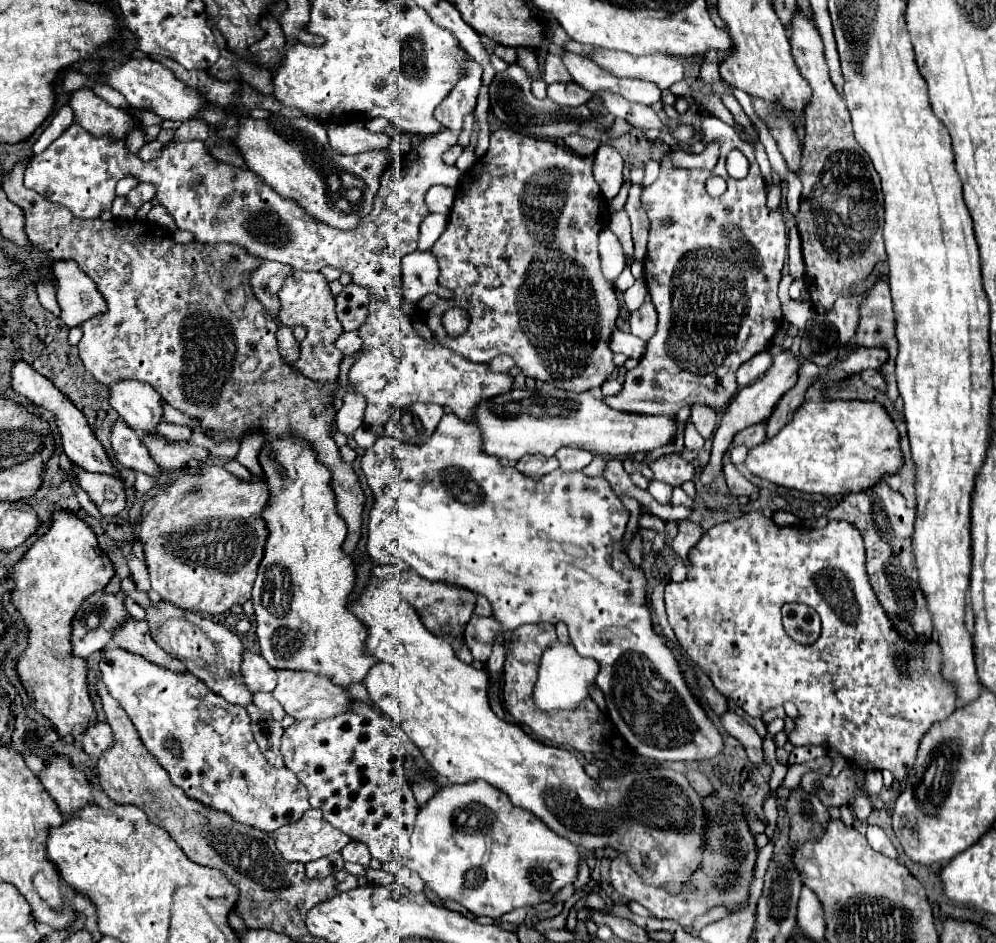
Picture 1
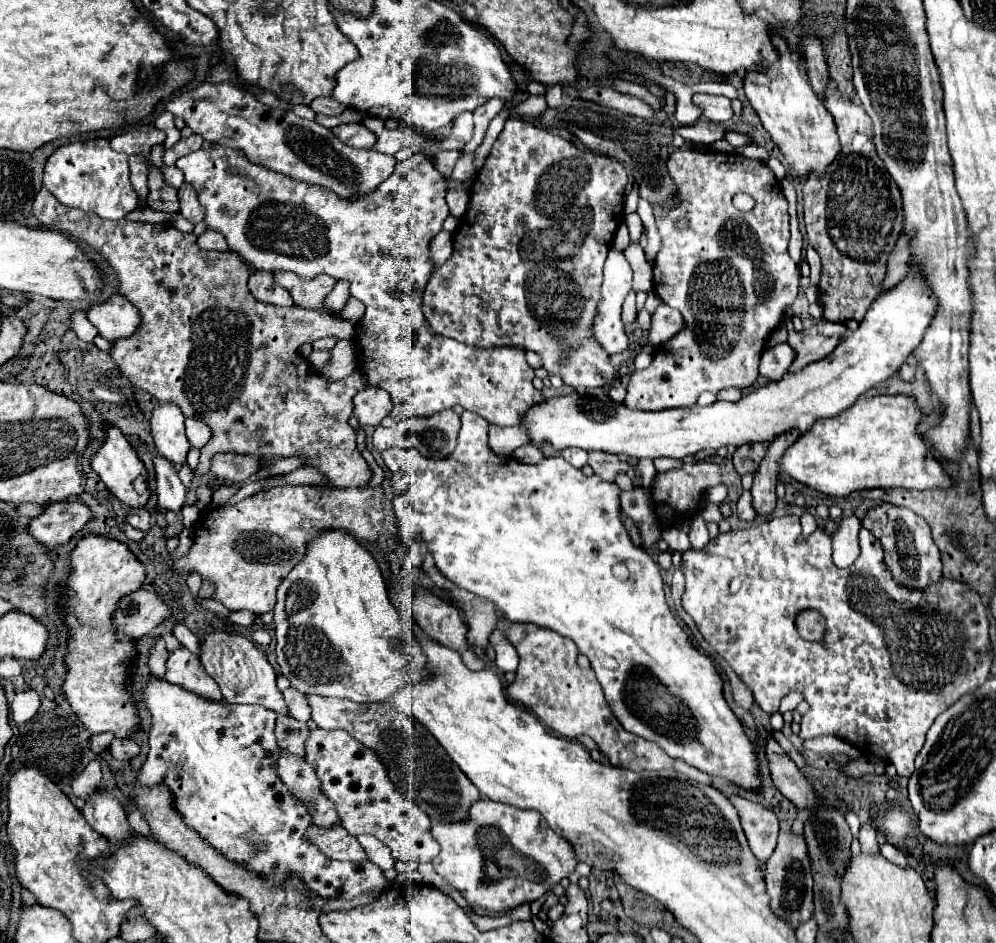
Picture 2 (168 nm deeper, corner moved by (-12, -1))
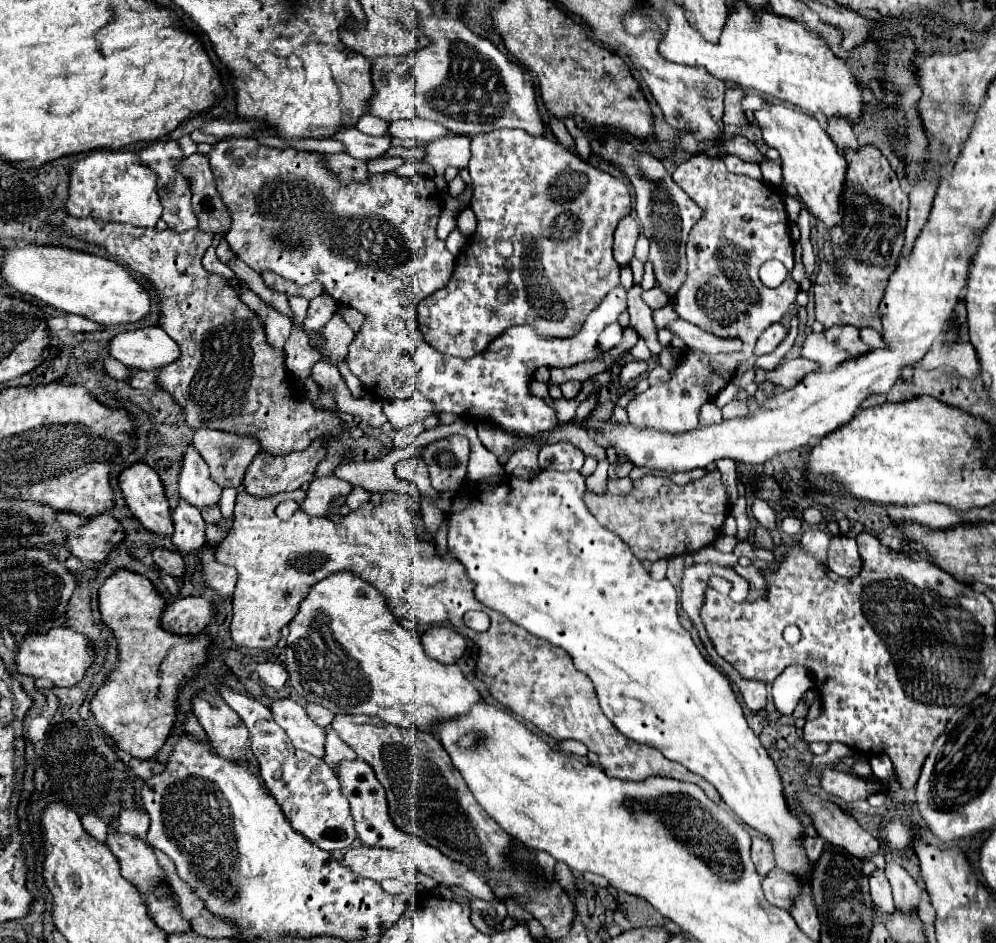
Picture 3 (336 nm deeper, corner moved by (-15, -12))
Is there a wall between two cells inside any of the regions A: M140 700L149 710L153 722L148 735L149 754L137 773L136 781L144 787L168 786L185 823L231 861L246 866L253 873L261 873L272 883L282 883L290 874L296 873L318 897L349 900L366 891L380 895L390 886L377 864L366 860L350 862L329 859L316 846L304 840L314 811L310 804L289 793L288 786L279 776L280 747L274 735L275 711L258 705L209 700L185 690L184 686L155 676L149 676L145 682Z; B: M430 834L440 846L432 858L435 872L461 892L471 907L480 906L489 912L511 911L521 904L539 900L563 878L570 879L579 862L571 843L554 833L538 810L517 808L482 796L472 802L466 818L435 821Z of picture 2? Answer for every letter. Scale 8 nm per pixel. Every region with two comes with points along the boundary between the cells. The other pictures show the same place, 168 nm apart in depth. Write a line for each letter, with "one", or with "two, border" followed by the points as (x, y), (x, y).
A: one
B: one

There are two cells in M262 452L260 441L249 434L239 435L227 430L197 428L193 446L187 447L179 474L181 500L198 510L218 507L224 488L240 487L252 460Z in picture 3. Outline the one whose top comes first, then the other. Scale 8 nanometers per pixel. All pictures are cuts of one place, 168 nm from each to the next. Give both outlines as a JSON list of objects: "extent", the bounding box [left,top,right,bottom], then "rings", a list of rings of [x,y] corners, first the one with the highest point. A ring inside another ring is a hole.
[{"extent":[193,428,262,488],"rings":[[[197,428],[193,438],[193,446],[208,464],[214,482],[223,488],[240,487],[252,460],[262,452],[260,441],[249,434],[239,435],[227,430]]]},{"extent":[178,446,224,510],"rings":[[[194,446],[184,452],[178,484],[181,500],[198,510],[218,507],[224,489],[214,482],[208,464]]]}]

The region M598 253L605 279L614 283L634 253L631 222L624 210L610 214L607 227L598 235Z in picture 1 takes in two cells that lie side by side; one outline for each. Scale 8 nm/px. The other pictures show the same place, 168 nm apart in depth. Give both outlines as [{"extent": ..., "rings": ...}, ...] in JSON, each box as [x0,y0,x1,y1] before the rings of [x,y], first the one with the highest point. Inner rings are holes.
[{"extent":[607,210,634,261],"rings":[[[620,210],[614,214],[611,213],[610,218],[607,219],[607,228],[611,229],[617,236],[626,260],[631,261],[634,253],[634,243],[632,241],[631,222],[629,222],[627,212]]]},{"extent":[598,227,630,283],"rings":[[[607,227],[602,229],[598,235],[598,253],[605,279],[614,283],[630,261],[626,260],[617,236]]]}]

